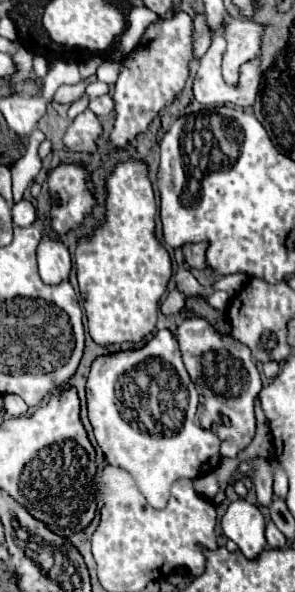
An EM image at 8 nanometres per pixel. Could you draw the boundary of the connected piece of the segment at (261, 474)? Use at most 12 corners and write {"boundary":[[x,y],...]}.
{"boundary":[[254,460],[256,506],[272,504],[272,468]]}

